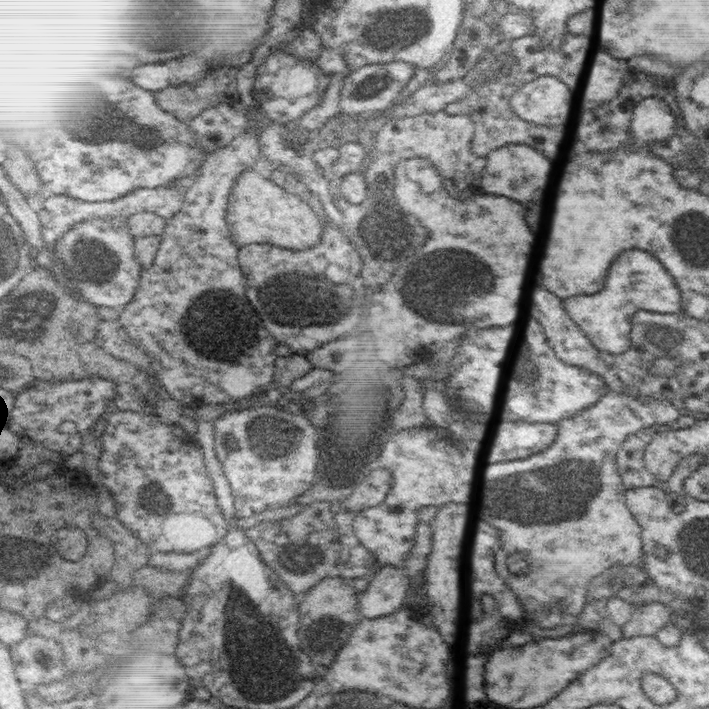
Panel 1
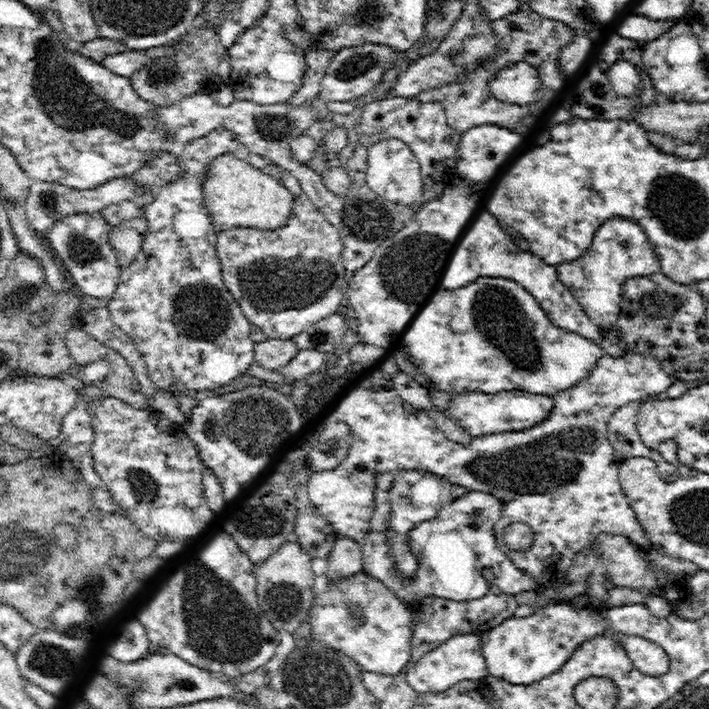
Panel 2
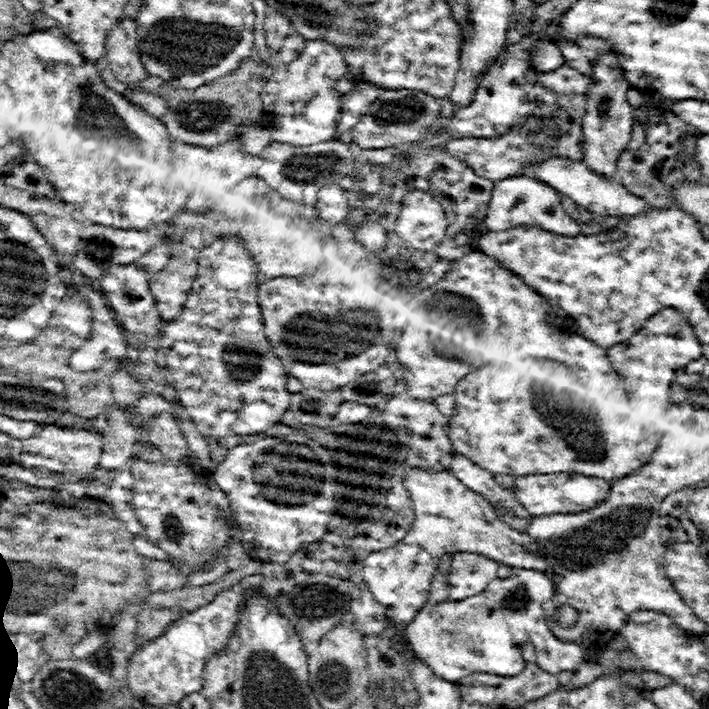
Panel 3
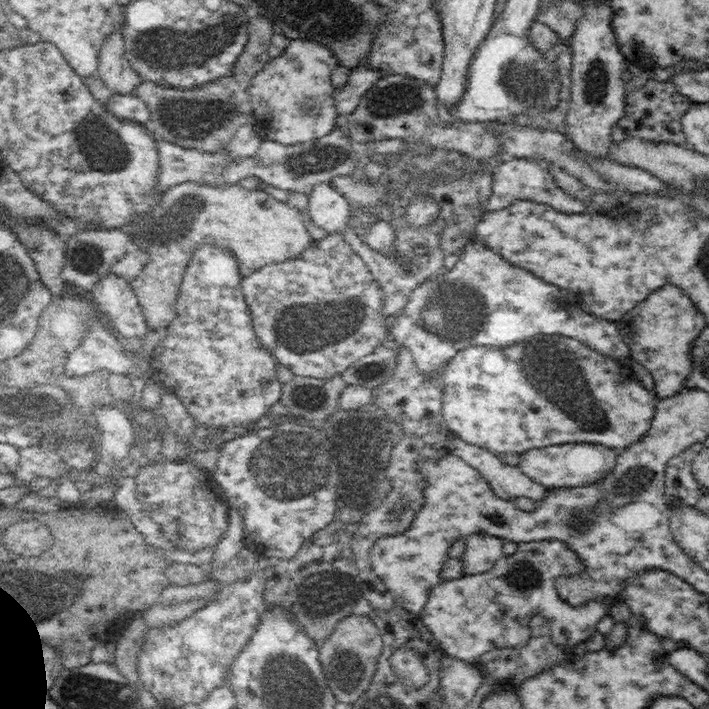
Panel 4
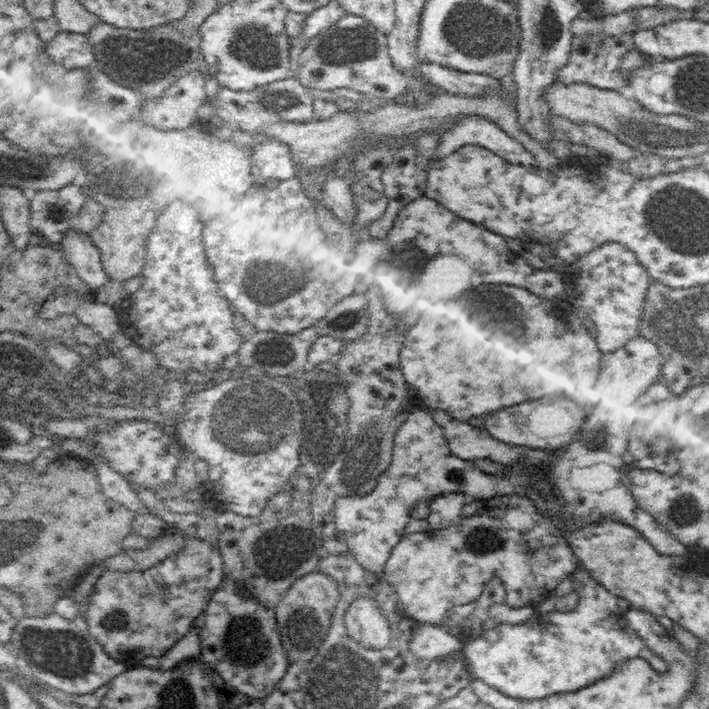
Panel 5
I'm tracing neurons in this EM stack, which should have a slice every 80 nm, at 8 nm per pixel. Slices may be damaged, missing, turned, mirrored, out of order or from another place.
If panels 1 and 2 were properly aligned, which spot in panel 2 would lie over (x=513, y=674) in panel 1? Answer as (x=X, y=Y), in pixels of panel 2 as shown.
(x=514, y=648)

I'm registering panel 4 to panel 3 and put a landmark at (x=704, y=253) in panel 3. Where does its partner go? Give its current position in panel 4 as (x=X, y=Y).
(x=705, y=220)

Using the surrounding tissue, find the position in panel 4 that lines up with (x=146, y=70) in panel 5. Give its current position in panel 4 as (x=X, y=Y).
(x=195, y=128)

